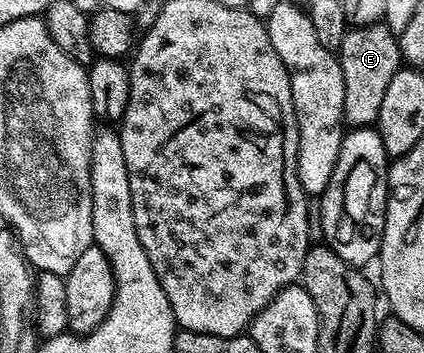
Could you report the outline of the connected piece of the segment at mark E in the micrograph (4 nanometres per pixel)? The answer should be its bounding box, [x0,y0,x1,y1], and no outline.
[339,23,402,127]

